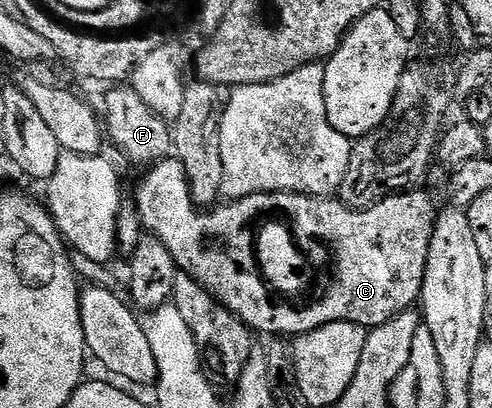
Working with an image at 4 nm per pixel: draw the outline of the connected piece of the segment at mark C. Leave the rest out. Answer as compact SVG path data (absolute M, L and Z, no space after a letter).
M169 157L163 159L161 163L153 163L141 175L144 176L141 177L140 184L136 187L136 200L134 200L135 209L140 215L141 228L147 234L153 235L155 239L160 239L162 245L166 245L170 257L174 257L177 268L183 274L198 281L202 289L209 291L222 306L236 314L253 332L261 331L264 335L272 335L268 337L288 337L284 335L299 337L331 323L357 323L360 327L371 329L409 310L415 304L412 302L420 299L420 290L424 288L428 246L438 214L438 207L432 204L431 197L424 192L424 189L389 193L379 203L375 203L373 207L367 207L365 211L355 211L353 207L346 206L336 197L294 195L291 191L267 191L245 199L224 201L211 209L201 209L192 199L188 178L179 159Z

